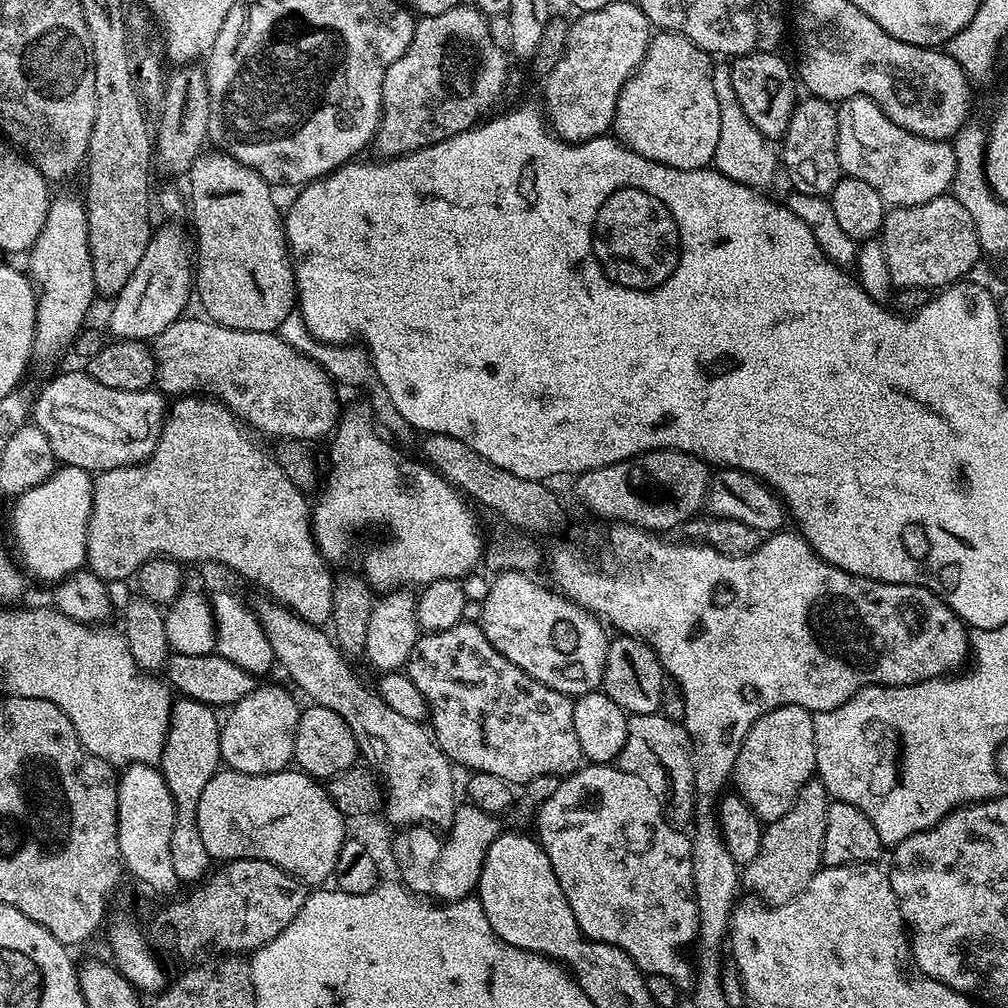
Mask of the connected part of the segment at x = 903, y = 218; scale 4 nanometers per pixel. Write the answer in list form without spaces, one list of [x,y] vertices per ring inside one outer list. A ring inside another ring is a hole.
[[[950,194],[922,202],[918,206],[889,207],[885,211],[884,227],[878,237],[885,248],[890,278],[897,289],[943,290],[950,284],[963,281],[967,277],[964,275],[982,260],[978,230],[974,230],[974,218],[970,218],[966,206],[962,206],[962,202],[958,202]]]

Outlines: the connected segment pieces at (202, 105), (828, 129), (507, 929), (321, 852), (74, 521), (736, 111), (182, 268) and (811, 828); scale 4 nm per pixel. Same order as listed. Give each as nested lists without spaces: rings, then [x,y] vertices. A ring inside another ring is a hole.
[[[182,66],[176,70],[164,96],[164,109],[160,112],[160,125],[154,128],[154,160],[168,172],[186,174],[192,163],[205,151],[208,140],[210,94],[208,79],[200,66]]]
[[[808,94],[797,103],[790,118],[790,126],[782,137],[782,168],[788,171],[788,180],[793,189],[802,194],[827,197],[834,190],[842,175],[838,162],[837,105]]]
[[[520,832],[501,833],[488,847],[478,885],[478,899],[498,938],[502,938],[510,946],[524,949],[525,952],[541,954],[549,951],[548,904],[566,905],[566,894],[562,894],[562,886],[558,886],[558,878],[550,866],[550,858],[546,858],[546,850],[535,835],[523,836]]]
[[[299,770],[271,772],[265,776],[217,771],[210,782],[206,782],[197,808],[198,830],[212,858],[220,859],[220,862],[265,860],[286,870],[305,886],[323,885],[320,883],[335,873],[338,854],[346,839],[344,824],[346,818],[328,796],[325,785]]]
[[[60,466],[46,482],[26,490],[13,503],[16,505],[12,508],[11,543],[19,563],[30,574],[32,572],[40,580],[56,582],[85,567],[93,483],[84,470]]]
[[[720,62],[712,69],[714,82],[714,98],[718,98],[718,146],[714,161],[715,171],[722,173],[739,184],[745,184],[757,190],[767,189],[767,184],[778,172],[778,152],[765,139],[760,131],[746,118],[746,110],[742,110],[742,102],[738,102],[738,94],[734,94],[732,70],[727,63]]]
[[[157,227],[152,234],[152,240],[146,246],[146,254],[142,254],[142,262],[138,262],[138,270],[126,282],[120,295],[115,297],[112,308],[112,317],[108,320],[108,328],[113,332],[116,340],[142,340],[151,342],[155,340],[166,326],[185,315],[184,307],[188,304],[188,296],[194,292],[194,260],[190,255],[190,246],[183,241],[184,238],[176,228]]]
[[[813,778],[802,786],[800,797],[794,801],[791,810],[763,829],[758,854],[742,868],[743,887],[756,895],[753,897],[775,906],[787,904],[808,890],[814,874],[822,867],[820,855],[826,838],[829,803],[826,786],[818,778]]]

